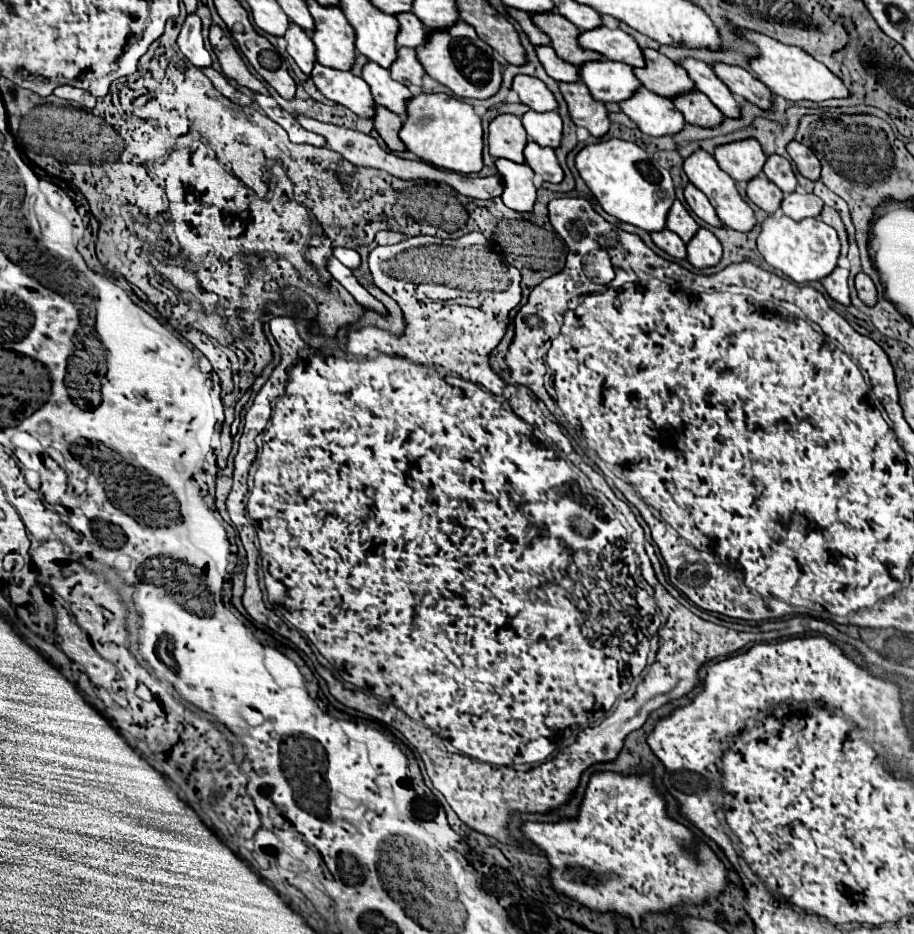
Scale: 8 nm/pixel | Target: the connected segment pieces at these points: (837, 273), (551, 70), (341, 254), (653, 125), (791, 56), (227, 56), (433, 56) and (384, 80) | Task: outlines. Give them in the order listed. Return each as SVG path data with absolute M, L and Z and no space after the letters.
M834 268L834 274L828 274L826 278L822 278L822 286L826 288L826 292L840 304L848 306L850 304L850 296L848 296L848 270L846 268Z
M536 46L536 56L542 62L546 74L558 82L576 82L578 80L578 68L564 62L556 56L552 46Z
M334 248L334 256L342 262L342 264L346 264L348 268L352 268L352 270L356 270L358 266L360 266L360 254L356 252L356 250L352 250L352 248Z
M638 88L626 102L618 102L620 110L650 136L666 136L682 130L684 118L670 98L662 98L646 88Z
M728 20L728 26L732 28L732 32L738 38L742 38L742 40L746 40L746 42L756 46L758 56L750 60L748 70L754 72L758 76L758 80L764 82L772 94L778 94L778 96L782 96L786 100L794 100L794 102L798 102L798 100L822 102L822 100L828 100L828 98L848 96L848 90L842 84L842 80L838 76L834 76L824 64L820 64L810 54L806 54L802 48L786 46L786 44L782 44L782 42L778 42L778 40L766 36L766 34L734 26L730 20Z
M216 24L210 26L210 44L212 44L214 54L218 56L218 62L222 66L224 76L236 80L240 86L246 86L246 88L250 88L254 92L268 94L266 86L246 68L244 60L240 58L240 54L232 46L232 42L226 38L224 30L220 26L216 26Z
M458 20L448 30L435 30L429 35L424 46L418 46L416 58L431 78L451 89L458 98L486 100L498 92L502 82L500 62L494 58L494 50L490 50L490 46L478 38L470 24Z
M366 62L364 68L362 68L362 80L370 86L376 104L386 106L388 110L392 110L392 112L396 112L400 116L406 112L404 102L412 94L404 84L392 80L390 70L378 66L376 62Z

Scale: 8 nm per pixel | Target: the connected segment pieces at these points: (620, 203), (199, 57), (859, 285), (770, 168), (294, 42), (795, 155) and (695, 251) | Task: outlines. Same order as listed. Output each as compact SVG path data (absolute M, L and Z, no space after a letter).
M610 138L588 144L576 156L576 170L602 210L610 216L620 222L634 224L646 232L666 228L666 214L676 198L670 172L658 162L654 170L654 158L634 142Z
M196 14L186 16L180 36L178 36L178 48L194 66L210 66L212 64L210 52L204 48L202 24Z
M864 272L856 274L856 290L858 290L858 298L864 304L868 304L868 306L874 306L876 304L876 286L870 280L868 274L864 274Z
M770 154L766 158L766 164L762 166L762 174L772 180L784 194L796 190L796 176L792 172L792 166L786 158L778 154Z
M294 22L288 24L288 30L284 34L286 42L288 42L288 48L286 52L296 60L296 64L302 68L302 72L308 76L314 62L316 62L316 56L314 56L314 42L310 40L310 36L300 28L300 26L294 26Z
M792 140L788 144L788 154L790 154L790 158L794 160L798 172L804 178L808 178L808 180L818 180L820 178L820 162L808 146Z
M700 228L698 234L694 234L694 238L688 242L688 260L696 268L714 266L718 264L720 256L722 256L722 246L708 228Z

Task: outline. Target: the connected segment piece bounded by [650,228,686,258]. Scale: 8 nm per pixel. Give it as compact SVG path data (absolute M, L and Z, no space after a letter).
M662 230L662 234L658 234L658 232L654 232L654 234L650 234L652 236L652 240L654 240L654 244L658 246L658 248L662 248L664 252L668 252L670 256L674 256L674 258L686 258L686 244L682 242L682 238L678 238L678 234L674 234L672 230Z

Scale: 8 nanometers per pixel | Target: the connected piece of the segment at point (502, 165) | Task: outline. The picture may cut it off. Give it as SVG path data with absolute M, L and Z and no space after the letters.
M496 158L496 168L504 184L502 202L516 212L532 210L534 200L536 200L532 168L528 164L514 164L504 158Z

